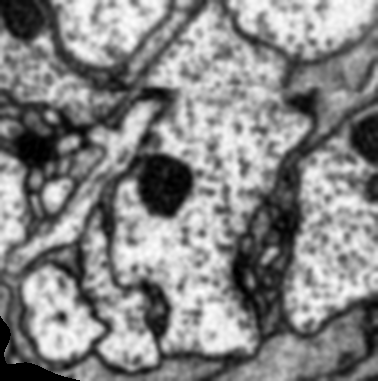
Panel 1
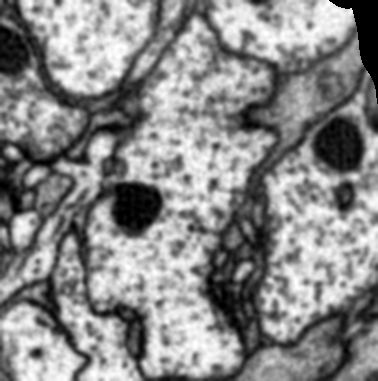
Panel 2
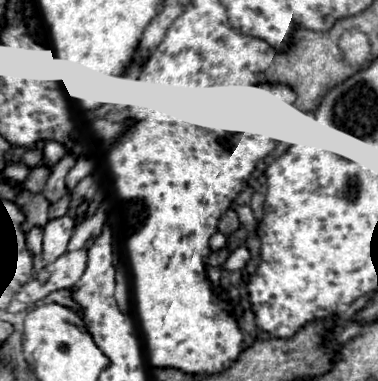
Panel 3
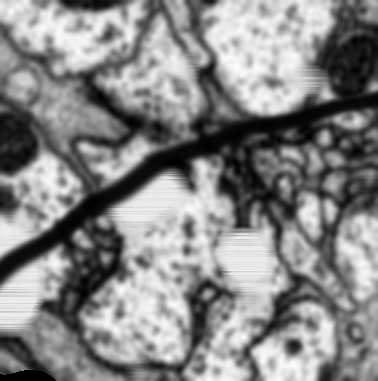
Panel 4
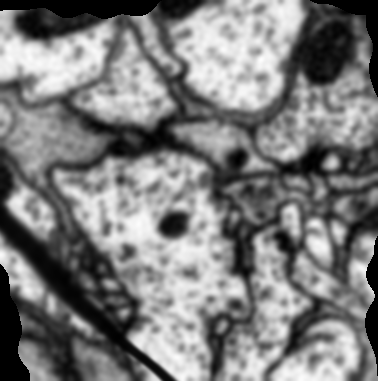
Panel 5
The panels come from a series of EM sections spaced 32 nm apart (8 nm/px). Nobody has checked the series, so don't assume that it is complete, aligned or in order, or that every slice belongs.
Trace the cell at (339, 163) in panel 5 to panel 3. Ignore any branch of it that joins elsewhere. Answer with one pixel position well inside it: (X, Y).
(53, 152)

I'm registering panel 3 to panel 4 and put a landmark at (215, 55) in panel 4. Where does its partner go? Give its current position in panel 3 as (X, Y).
(140, 29)

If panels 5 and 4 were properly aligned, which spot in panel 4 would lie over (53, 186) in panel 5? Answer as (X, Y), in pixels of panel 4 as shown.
(79, 159)

